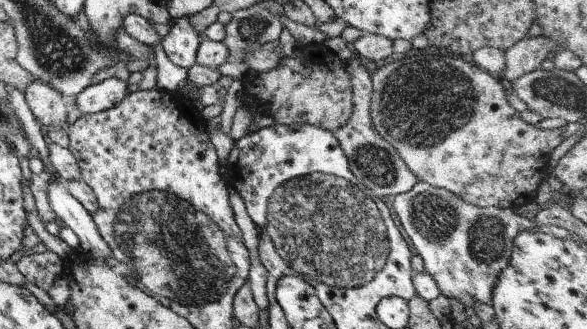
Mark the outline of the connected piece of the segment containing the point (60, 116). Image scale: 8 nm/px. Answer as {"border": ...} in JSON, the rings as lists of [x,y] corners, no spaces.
{"border":[[[35,80],[25,87],[23,95],[27,107],[39,124],[55,129],[67,125],[66,118],[70,107],[57,90]]]}

